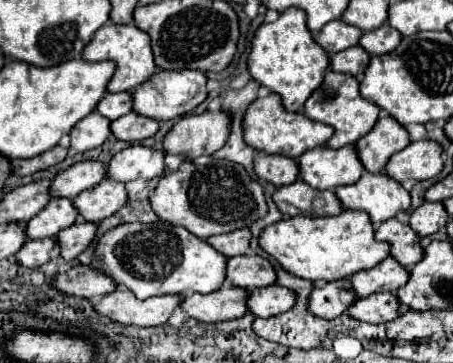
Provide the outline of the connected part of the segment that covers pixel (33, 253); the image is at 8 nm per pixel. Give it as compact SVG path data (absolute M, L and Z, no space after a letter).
M46 237L46 239L38 239L38 241L28 241L28 245L24 245L18 253L16 253L16 261L24 267L40 267L44 263L50 261L50 253L54 249L58 249L58 241L54 241L56 237Z

